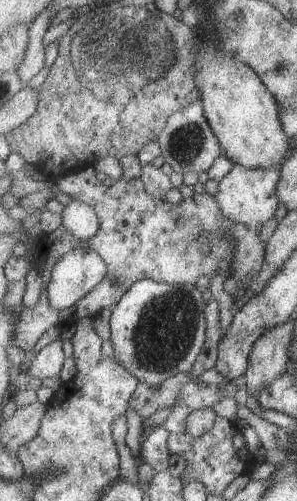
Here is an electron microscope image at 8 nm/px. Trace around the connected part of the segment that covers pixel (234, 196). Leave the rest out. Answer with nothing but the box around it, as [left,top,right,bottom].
[215,164,281,229]

